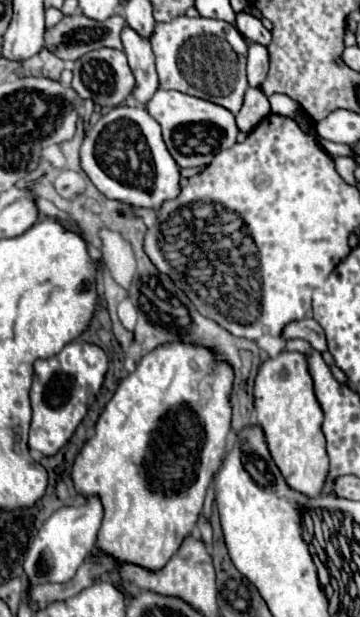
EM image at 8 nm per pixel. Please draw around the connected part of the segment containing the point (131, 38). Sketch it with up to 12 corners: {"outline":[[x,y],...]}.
{"outline":[[130,27],[124,53],[136,77],[132,97],[146,105],[160,89],[150,43]]}

